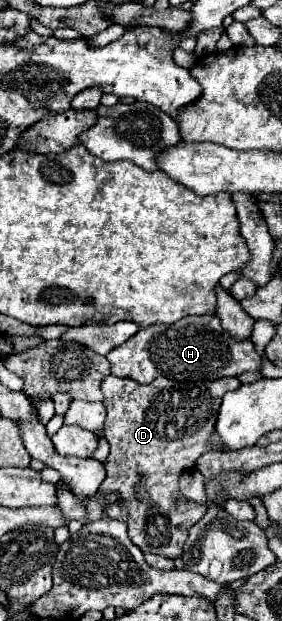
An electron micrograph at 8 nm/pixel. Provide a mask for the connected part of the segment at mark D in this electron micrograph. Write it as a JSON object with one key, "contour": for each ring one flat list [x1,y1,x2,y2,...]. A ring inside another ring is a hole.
{"contour":[[114,375,106,377,102,383,104,405,106,405,106,423,104,423,104,437,110,443,110,455,106,459,108,477,100,485,100,493,120,493,120,501,124,505,112,505,108,509,108,517,116,517,128,523,128,537,134,545,138,545,144,553,158,553,164,557,180,557,188,531,200,517,206,513,206,505,198,505,192,501,182,501,184,495,180,493,178,479,184,471,196,467,200,455,208,451,228,451,228,449,212,449,208,445,208,437,216,425,216,417,220,411,220,401,224,393,238,389,242,383,236,377,230,379,216,379,204,383,178,383,166,377,158,377,148,385,140,385,132,379,118,379]]}

